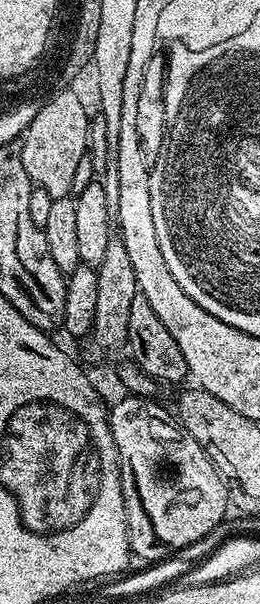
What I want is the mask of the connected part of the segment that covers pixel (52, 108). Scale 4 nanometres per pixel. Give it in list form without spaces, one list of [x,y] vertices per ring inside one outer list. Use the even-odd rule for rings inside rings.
[[[77,90],[60,97],[51,94],[41,109],[30,118],[30,124],[20,139],[24,169],[28,169],[31,183],[44,189],[54,199],[67,198],[74,191],[80,157],[88,154],[92,119],[86,116],[86,107],[79,95]]]

